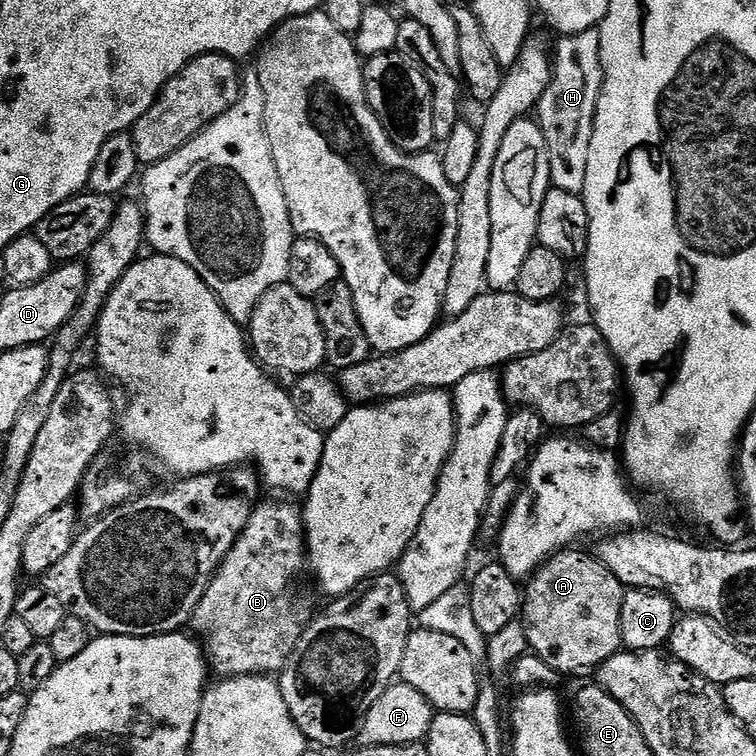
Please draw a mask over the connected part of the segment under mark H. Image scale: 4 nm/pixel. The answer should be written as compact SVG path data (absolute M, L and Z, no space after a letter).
M591 28L585 32L576 32L573 36L561 35L560 41L557 42L556 48L554 44L554 63L552 65L552 77L550 82L546 86L546 90L542 94L538 105L538 123L542 134L544 135L544 141L548 147L548 157L550 158L550 174L552 175L552 187L558 190L566 190L567 192L575 192L577 194L583 193L586 186L586 162L590 162L590 138L594 134L594 118L596 117L596 111L598 110L598 98L600 97L600 91L604 85L604 71L602 70L602 62L600 61L600 33L596 28Z

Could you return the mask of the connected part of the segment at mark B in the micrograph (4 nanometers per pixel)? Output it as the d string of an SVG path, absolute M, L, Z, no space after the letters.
M264 503L253 507L246 530L212 575L190 621L191 631L202 641L209 669L220 678L279 674L310 619L307 606L298 597L288 596L296 575L306 568L301 509Z

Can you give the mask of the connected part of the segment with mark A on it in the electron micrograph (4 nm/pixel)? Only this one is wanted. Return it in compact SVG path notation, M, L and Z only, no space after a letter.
M565 550L557 552L556 555L548 557L526 581L526 587L522 592L522 623L524 625L524 636L528 640L529 649L535 655L540 656L542 662L546 662L546 666L552 667L560 672L564 678L569 676L584 676L595 673L596 669L602 666L602 662L606 662L615 652L621 651L620 643L620 623L622 622L622 598L626 591L624 584L614 578L614 574L607 568L601 560L596 559L595 555L584 552L576 552L577 550Z

